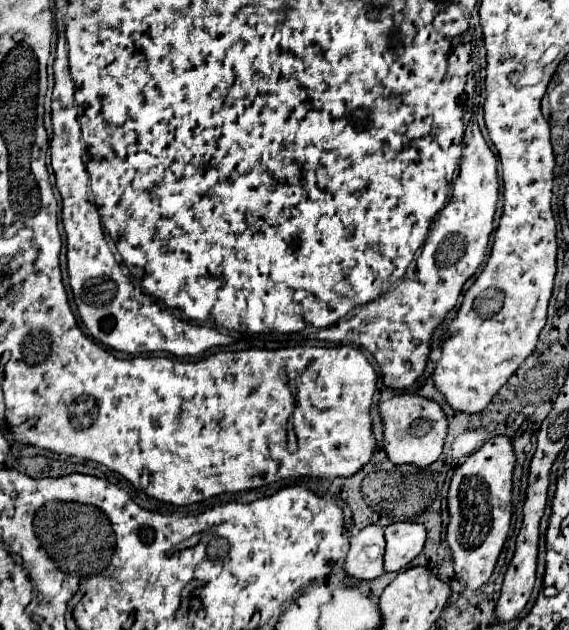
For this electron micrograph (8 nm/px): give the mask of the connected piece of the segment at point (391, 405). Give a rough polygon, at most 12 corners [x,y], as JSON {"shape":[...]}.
{"shape":[[435,400],[379,402],[391,462],[439,460],[447,418]]}

